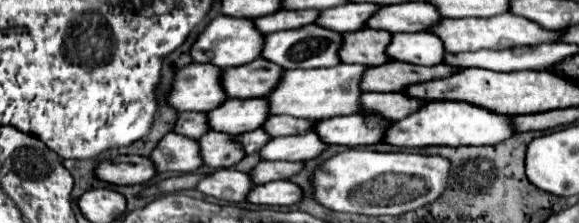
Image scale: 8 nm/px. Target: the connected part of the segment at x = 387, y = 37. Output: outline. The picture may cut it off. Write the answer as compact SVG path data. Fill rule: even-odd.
M356 30L346 34L346 46L342 46L342 62L364 64L364 66L382 66L390 62L386 48L392 40L392 34L386 30Z

